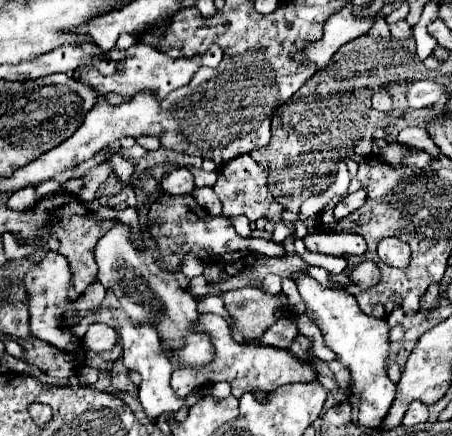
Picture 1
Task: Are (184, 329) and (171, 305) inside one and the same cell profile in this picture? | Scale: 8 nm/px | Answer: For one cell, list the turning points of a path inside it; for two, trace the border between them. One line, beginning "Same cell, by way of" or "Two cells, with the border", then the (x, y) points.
Same cell, by way of (181, 317)

